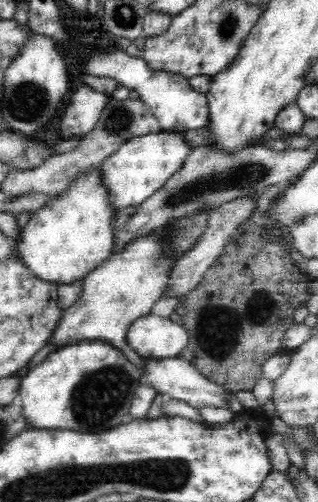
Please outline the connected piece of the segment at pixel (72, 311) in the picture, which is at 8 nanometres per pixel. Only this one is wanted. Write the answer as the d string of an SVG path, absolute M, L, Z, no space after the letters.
M217 207L197 208L191 216L176 218L156 233L128 242L122 251L113 253L97 268L88 272L82 280L79 299L62 312L58 327L47 346L56 350L81 341L103 341L119 349L142 374L147 368L147 362L127 345L128 329L135 320L150 313L152 306L163 295L163 288L169 282L174 263L197 244L207 228L209 215Z

